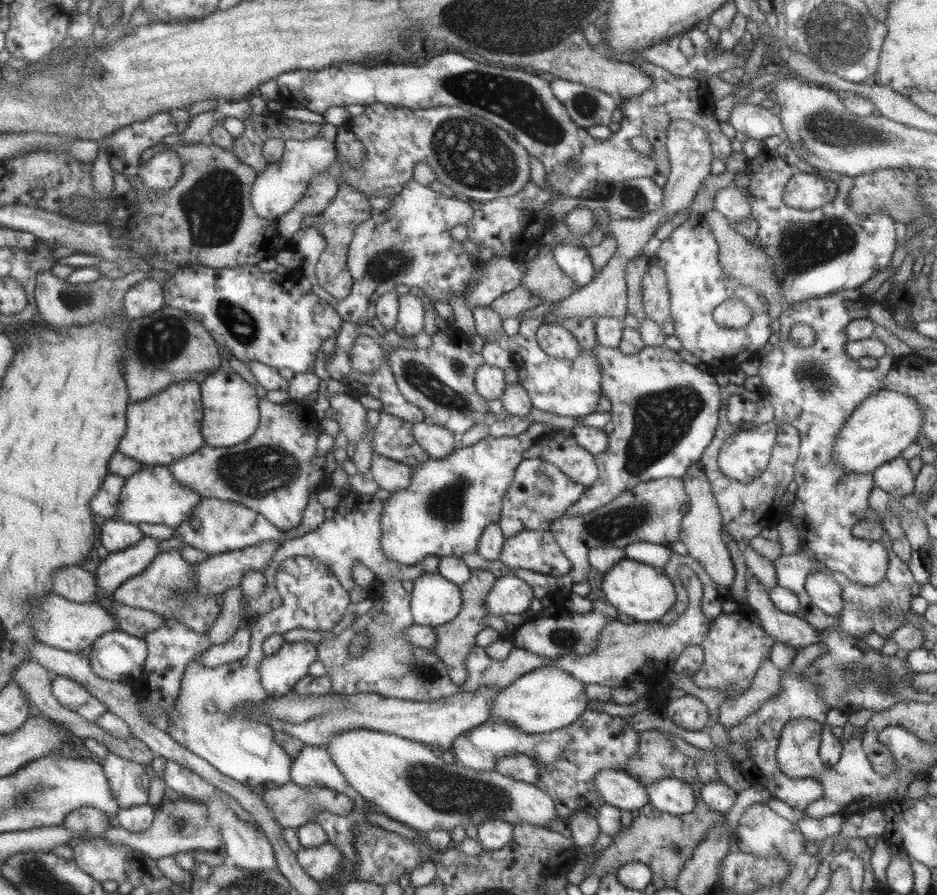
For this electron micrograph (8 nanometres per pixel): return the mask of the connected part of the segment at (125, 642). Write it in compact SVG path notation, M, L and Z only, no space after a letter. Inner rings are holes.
M114 629L96 639L89 661L96 675L133 685L144 672L146 658L148 643L145 637Z

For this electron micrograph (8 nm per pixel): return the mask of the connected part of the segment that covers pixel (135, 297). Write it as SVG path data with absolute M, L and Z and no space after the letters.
M156 279L140 280L124 294L123 309L130 320L151 316L164 305L162 284Z

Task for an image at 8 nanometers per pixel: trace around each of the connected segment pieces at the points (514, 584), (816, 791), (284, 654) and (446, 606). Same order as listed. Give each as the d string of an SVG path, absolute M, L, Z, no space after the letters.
M515 574L496 579L496 583L485 598L487 613L494 616L520 614L530 608L534 598L533 589Z
M802 672L794 675L783 675L782 688L777 694L770 696L758 711L748 714L737 726L728 729L728 741L722 754L732 762L752 785L761 785L770 790L772 796L788 803L797 813L804 810L816 800L824 796L823 786L818 780L792 780L791 776L785 775L776 761L776 750L780 742L780 734L784 724L794 720L810 719L820 723L822 727L829 727L826 723L826 714L831 709L828 703L824 703L824 697L820 695L818 684L812 683Z
M308 640L288 642L276 654L263 656L260 680L270 697L293 692L294 684L308 675L312 662L318 660L317 645Z
M426 572L413 583L411 612L416 624L436 627L458 616L463 603L458 585L446 580L439 572Z

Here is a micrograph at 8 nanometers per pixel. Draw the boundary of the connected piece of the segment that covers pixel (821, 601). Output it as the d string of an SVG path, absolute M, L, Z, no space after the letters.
M814 572L806 578L805 590L812 602L832 618L841 618L844 610L842 586L831 574Z

